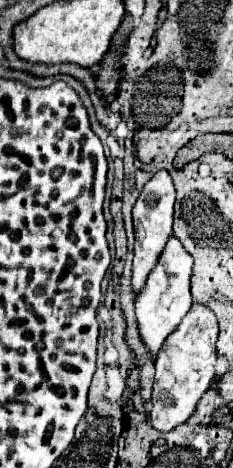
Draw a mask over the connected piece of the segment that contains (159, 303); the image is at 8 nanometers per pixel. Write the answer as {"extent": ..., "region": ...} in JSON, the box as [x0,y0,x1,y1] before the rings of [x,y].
{"extent":[136,233,192,359],"region":[[[172,233],[166,241],[164,251],[160,253],[160,259],[148,273],[148,279],[144,287],[140,289],[140,295],[136,297],[136,319],[138,319],[138,331],[142,335],[142,341],[148,345],[152,357],[156,359],[160,345],[164,343],[166,335],[182,321],[182,317],[188,313],[192,305],[192,293],[190,293],[190,277],[192,277],[192,255],[184,249],[180,239]]]}

